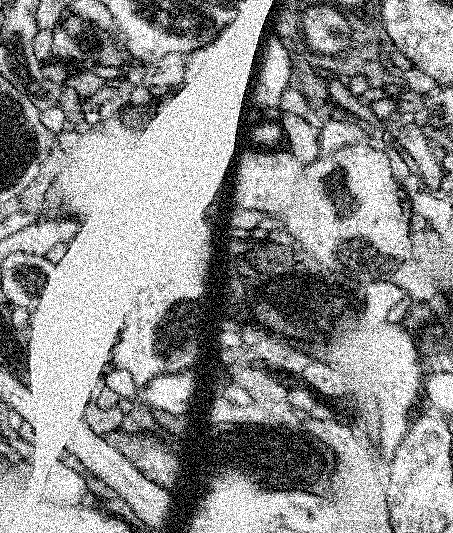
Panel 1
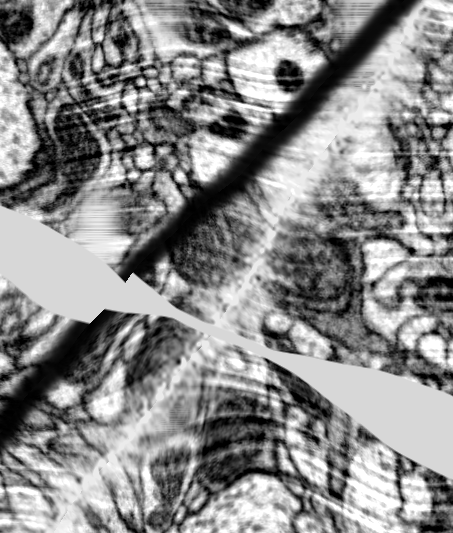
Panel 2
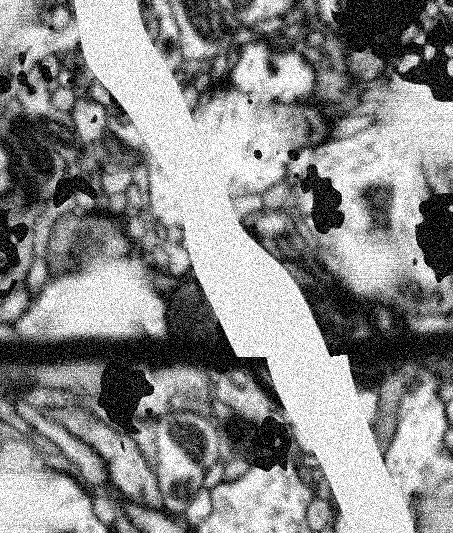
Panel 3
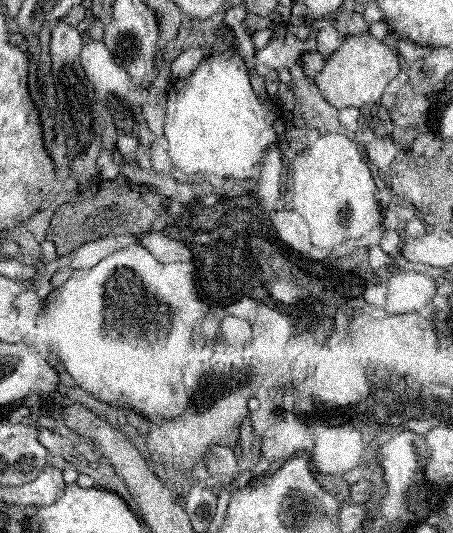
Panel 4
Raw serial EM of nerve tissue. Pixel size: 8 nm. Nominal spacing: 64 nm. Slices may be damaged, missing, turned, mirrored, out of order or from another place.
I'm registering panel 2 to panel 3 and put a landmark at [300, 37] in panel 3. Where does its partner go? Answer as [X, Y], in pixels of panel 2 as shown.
[317, 45]

